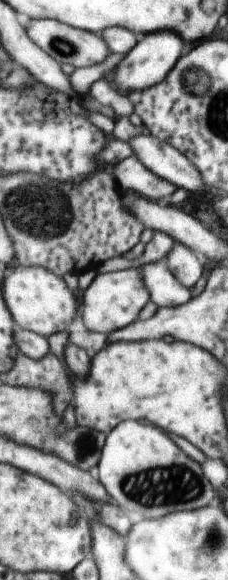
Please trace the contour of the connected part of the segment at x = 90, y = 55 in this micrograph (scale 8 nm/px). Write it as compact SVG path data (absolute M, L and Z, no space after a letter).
M31 20L27 36L45 54L61 64L70 64L73 69L99 64L110 54L99 34L75 30L57 20Z

